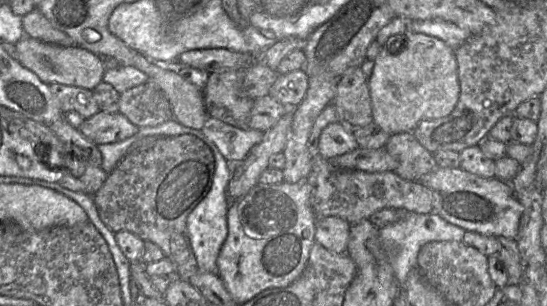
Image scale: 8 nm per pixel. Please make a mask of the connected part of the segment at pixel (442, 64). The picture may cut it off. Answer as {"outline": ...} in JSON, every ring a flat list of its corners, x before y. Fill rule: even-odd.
{"outline":[[420,33,395,35,388,39,375,58,372,74,368,79,373,123,390,135,412,132,422,120,434,120,449,115,455,108,460,94,458,66,455,49,444,41],[404,40,404,45,393,50,391,45]]}

